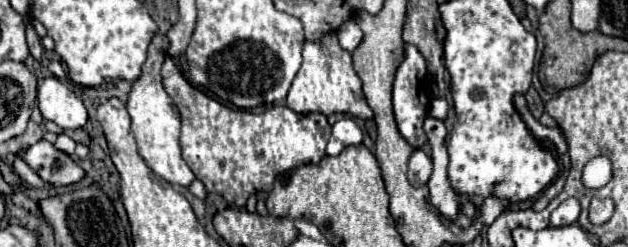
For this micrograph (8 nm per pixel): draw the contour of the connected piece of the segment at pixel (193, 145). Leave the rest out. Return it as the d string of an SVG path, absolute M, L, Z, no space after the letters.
M168 55L160 67L160 77L166 93L172 97L176 103L180 117L182 117L182 135L180 135L180 145L182 145L182 157L200 179L208 191L214 191L222 195L228 203L234 203L238 207L244 207L248 201L248 195L254 191L270 191L274 185L276 175L290 171L294 167L306 165L306 163L318 163L326 153L326 143L330 137L330 125L322 113L296 113L287 106L271 106L261 114L255 114L243 109L230 109L222 105L220 101L208 97L202 93L198 87L194 87L182 71L176 67L174 59Z

